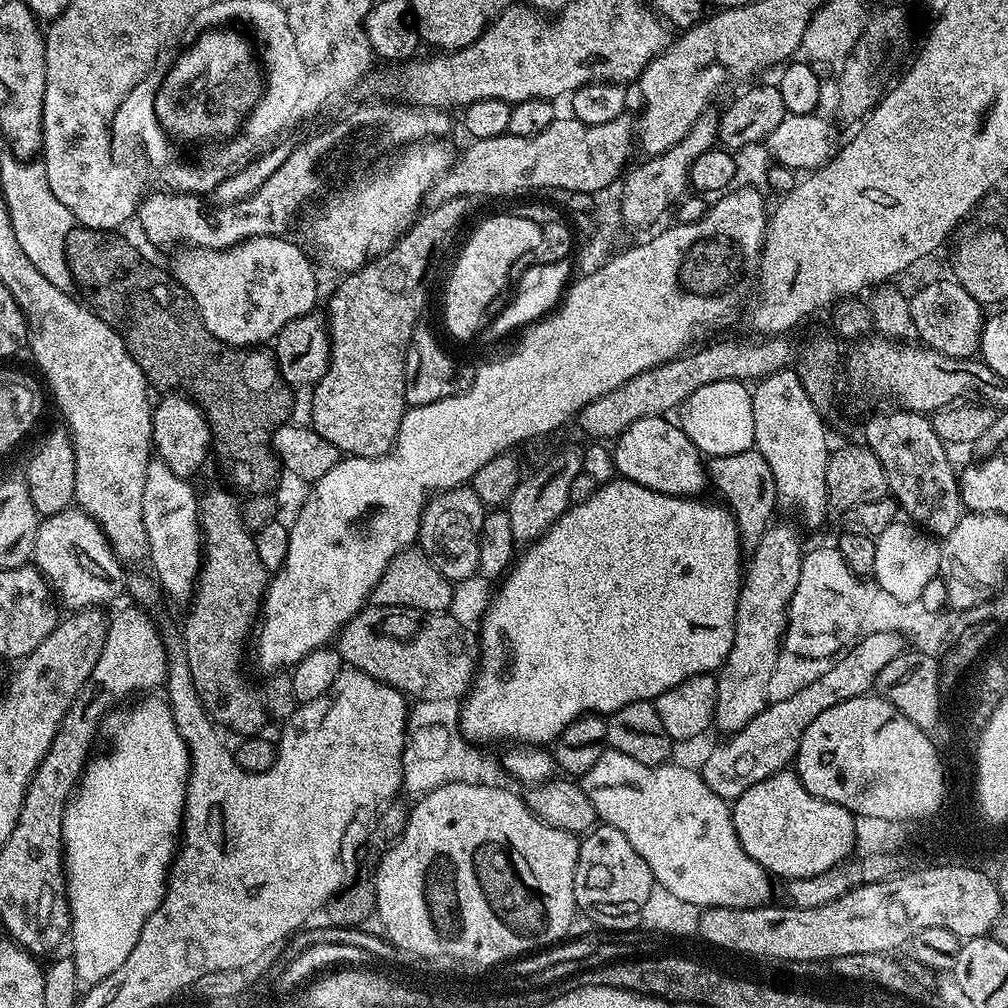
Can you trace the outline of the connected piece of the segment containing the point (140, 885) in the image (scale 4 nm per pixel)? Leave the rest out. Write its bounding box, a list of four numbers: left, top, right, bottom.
[62,694,188,986]

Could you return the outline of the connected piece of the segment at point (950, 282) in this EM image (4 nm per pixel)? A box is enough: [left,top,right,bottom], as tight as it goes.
[908,279,986,360]

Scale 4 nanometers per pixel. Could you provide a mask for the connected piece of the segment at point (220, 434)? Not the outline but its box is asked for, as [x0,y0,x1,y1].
[64,226,294,496]

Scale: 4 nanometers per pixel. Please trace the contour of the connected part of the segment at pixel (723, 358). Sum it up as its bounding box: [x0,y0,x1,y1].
[574,334,794,442]

